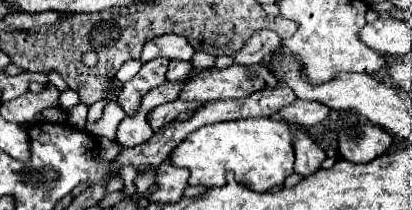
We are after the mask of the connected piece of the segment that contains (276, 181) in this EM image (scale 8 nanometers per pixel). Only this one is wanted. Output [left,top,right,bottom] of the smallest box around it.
[171,118,301,192]

